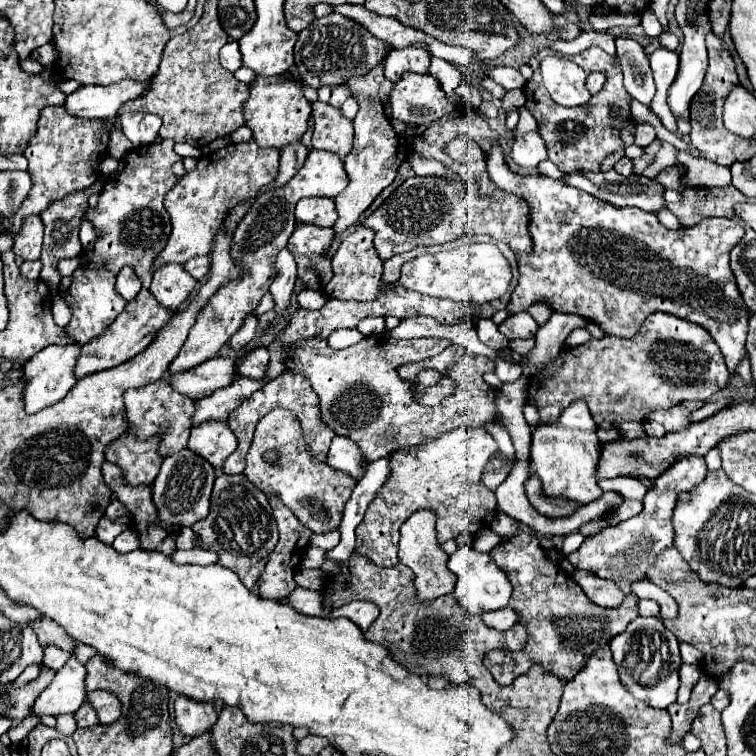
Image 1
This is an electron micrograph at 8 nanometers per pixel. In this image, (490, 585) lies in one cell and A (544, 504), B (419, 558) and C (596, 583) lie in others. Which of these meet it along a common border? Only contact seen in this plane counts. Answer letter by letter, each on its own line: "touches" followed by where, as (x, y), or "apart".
A: apart
B: touches (451, 572)
C: apart

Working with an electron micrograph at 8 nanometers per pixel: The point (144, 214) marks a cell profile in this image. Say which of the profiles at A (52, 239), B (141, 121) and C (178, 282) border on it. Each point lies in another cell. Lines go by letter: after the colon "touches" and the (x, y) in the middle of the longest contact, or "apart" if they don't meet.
A: touches (103, 186)
B: touches (144, 145)
C: touches (151, 279)

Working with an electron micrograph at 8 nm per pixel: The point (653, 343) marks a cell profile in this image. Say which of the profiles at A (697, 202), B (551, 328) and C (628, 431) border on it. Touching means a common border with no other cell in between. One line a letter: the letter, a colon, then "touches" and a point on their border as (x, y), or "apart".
A: apart
B: touches (546, 362)
C: touches (630, 420)

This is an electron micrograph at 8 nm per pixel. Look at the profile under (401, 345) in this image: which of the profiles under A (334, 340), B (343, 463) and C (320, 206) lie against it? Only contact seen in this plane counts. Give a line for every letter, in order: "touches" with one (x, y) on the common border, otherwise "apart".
A: touches (342, 348)
B: touches (355, 444)
C: apart

